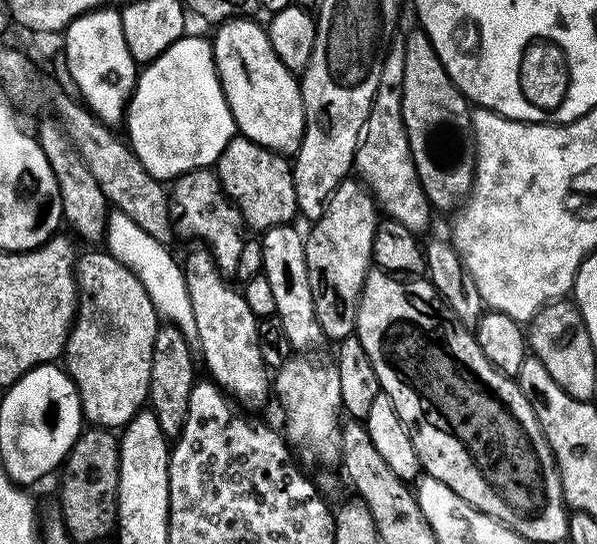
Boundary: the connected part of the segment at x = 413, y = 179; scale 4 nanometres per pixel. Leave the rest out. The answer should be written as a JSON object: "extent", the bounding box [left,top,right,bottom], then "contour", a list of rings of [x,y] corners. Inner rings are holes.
{"extent":[354,45,432,233],"contour":[[[403,45],[389,47],[364,134],[356,147],[354,171],[387,218],[402,221],[406,229],[423,233],[432,219],[432,211],[428,208],[430,200],[420,184],[406,137],[406,125],[402,121],[402,77],[405,73],[406,49]]]}

